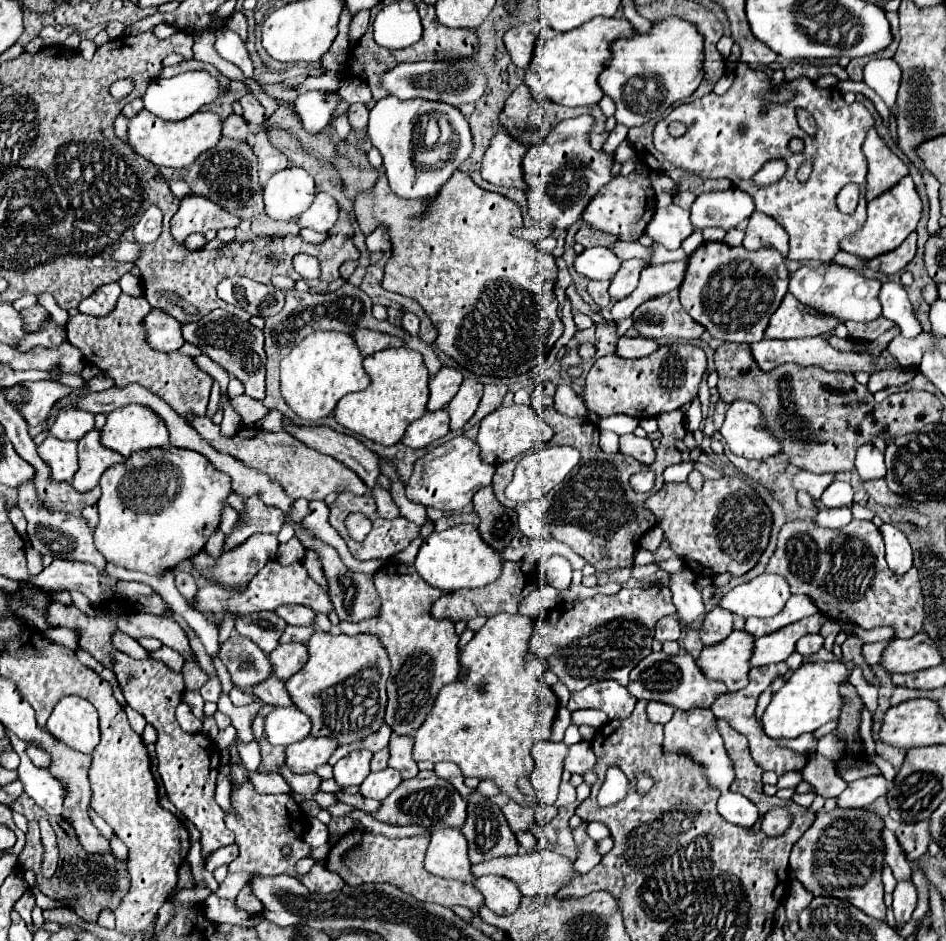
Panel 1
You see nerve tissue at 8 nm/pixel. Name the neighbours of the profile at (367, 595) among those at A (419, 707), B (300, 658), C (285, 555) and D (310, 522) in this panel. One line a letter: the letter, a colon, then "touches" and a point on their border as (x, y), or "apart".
A: touches (379, 607)
B: apart
C: touches (300, 542)
D: touches (334, 549)

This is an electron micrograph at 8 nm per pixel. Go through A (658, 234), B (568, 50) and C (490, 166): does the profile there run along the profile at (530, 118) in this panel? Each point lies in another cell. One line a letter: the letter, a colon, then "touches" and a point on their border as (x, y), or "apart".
A: apart
B: touches (554, 102)
C: touches (513, 138)

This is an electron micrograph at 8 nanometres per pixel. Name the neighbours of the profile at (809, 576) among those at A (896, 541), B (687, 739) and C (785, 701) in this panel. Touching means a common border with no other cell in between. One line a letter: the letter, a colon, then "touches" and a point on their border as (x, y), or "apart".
A: touches (886, 560)
B: apart
C: apart

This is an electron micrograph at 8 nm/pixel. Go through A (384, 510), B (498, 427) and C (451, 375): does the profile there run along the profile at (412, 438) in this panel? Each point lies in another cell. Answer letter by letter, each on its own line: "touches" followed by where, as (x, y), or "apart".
A: apart
B: apart
C: touches (436, 410)

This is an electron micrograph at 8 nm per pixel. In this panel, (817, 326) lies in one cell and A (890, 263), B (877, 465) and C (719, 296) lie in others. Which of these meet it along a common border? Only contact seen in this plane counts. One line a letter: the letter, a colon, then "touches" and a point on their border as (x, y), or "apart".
A: apart
B: apart
C: touches (772, 314)

